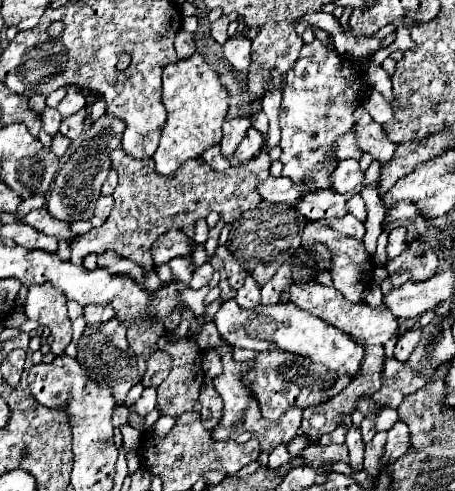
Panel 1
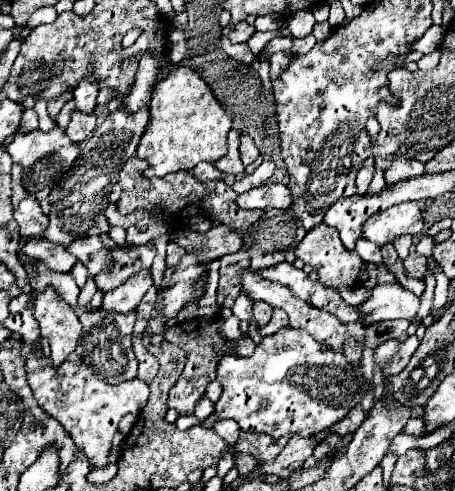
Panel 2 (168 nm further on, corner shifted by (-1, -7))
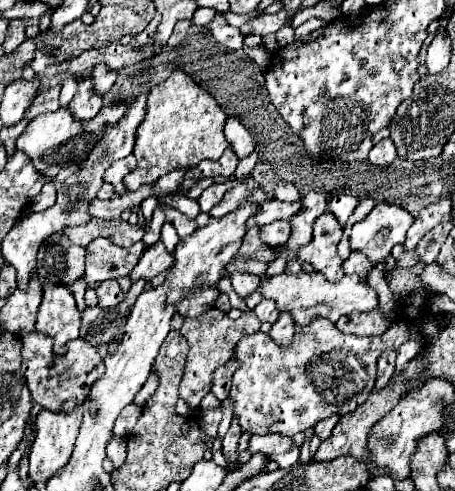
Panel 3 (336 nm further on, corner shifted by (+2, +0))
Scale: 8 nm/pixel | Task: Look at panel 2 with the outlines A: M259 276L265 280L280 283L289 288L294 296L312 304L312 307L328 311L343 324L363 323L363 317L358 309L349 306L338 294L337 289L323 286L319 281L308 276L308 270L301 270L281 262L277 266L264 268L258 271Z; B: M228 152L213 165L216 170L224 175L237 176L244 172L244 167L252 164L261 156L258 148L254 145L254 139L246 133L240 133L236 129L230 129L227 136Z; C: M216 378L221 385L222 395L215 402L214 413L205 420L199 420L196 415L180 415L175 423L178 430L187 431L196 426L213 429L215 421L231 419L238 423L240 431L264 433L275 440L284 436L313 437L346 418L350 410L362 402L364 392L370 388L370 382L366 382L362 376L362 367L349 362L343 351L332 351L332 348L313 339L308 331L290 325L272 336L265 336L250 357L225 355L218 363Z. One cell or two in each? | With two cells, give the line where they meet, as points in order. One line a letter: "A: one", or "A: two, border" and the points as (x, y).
A: one
B: two, border (241, 133), (239, 135), (238, 150), (240, 159), (245, 165)
C: one

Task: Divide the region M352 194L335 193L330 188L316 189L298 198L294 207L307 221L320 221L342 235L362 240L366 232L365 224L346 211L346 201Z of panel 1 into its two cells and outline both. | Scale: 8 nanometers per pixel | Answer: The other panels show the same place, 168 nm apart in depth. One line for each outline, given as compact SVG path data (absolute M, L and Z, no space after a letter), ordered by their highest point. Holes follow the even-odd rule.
M316 189L308 192L294 202L294 207L305 217L305 220L314 222L324 218L344 217L346 201L352 197L352 192L339 194L328 189Z
M348 214L344 217L331 217L320 220L322 225L330 226L334 231L342 235L362 240L365 235L365 224L361 223L354 215Z

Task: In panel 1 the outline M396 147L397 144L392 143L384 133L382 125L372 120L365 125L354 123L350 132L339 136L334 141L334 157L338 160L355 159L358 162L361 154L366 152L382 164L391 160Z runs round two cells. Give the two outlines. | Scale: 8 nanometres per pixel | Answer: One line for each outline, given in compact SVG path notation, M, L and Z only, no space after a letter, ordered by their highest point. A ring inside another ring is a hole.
M373 120L365 125L354 123L350 132L355 134L356 144L363 152L371 153L373 160L376 159L382 164L390 161L391 157L393 157L397 144L388 139L382 125L379 123Z
M351 132L344 133L334 141L334 157L338 160L355 159L357 162L361 158L363 150L356 144L355 134Z

